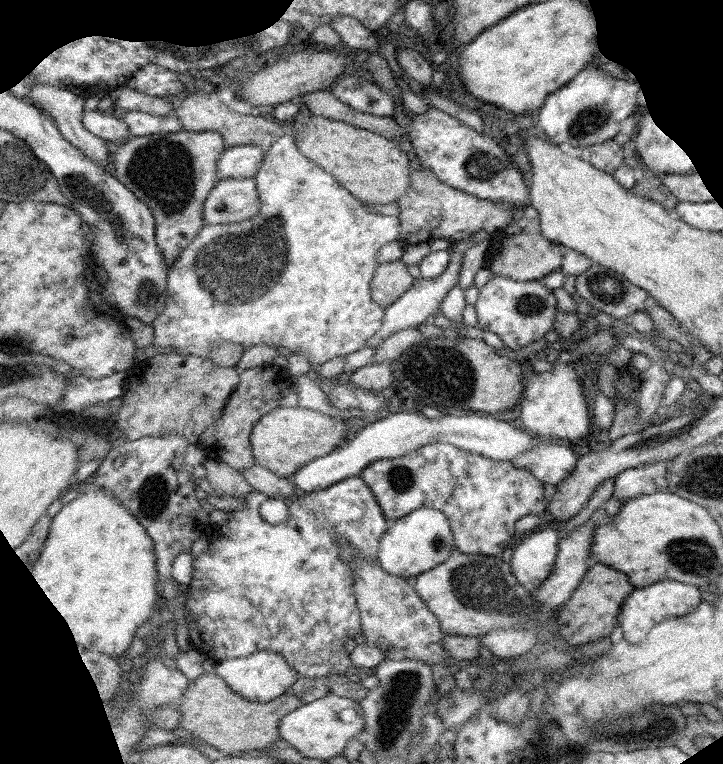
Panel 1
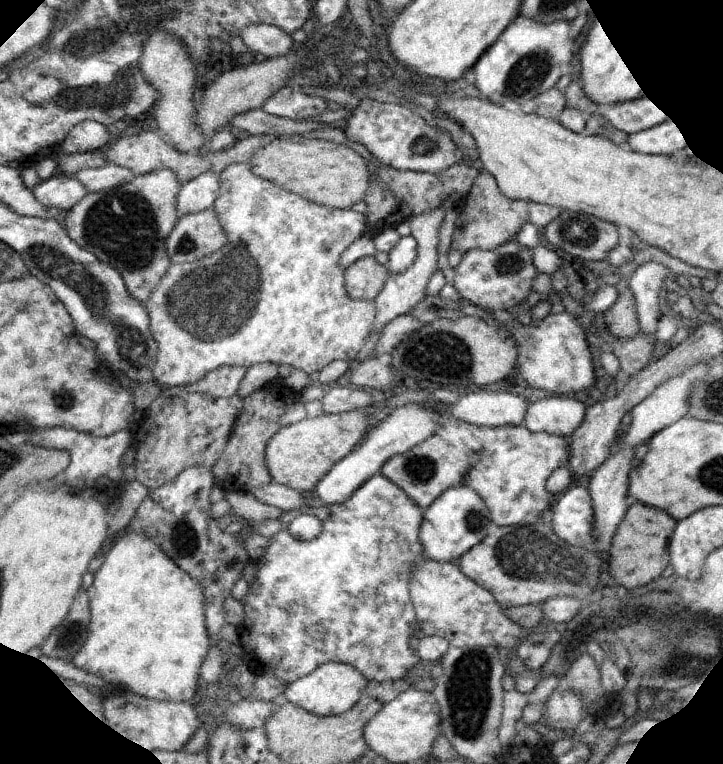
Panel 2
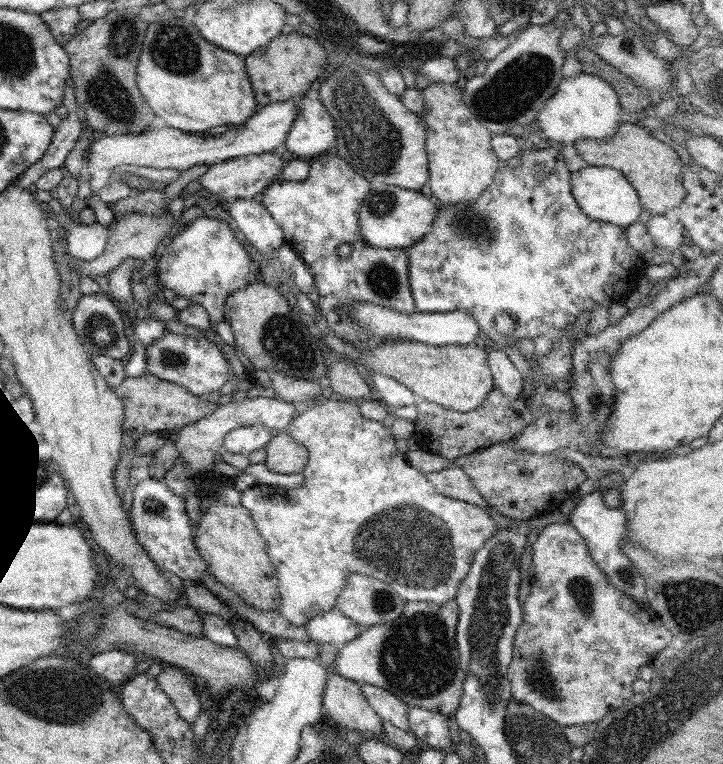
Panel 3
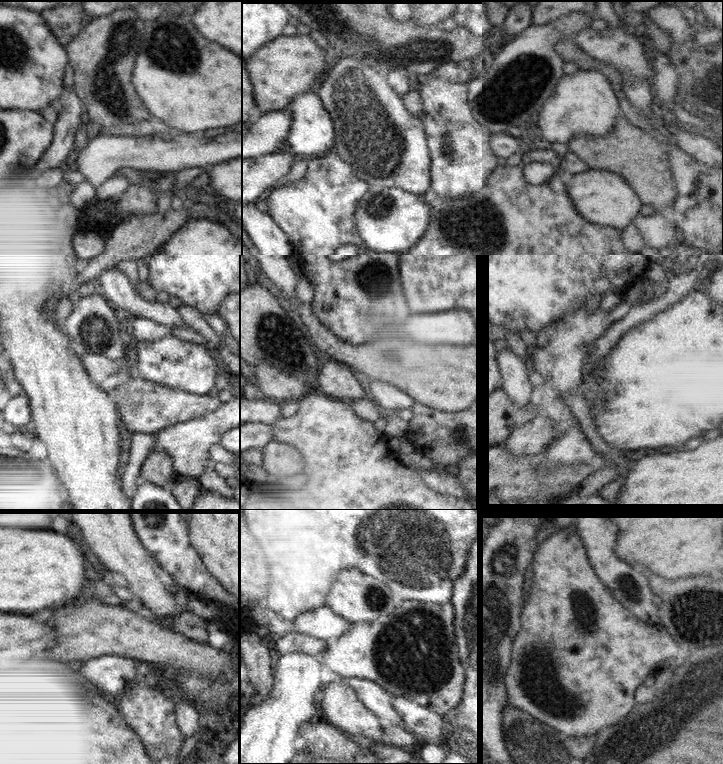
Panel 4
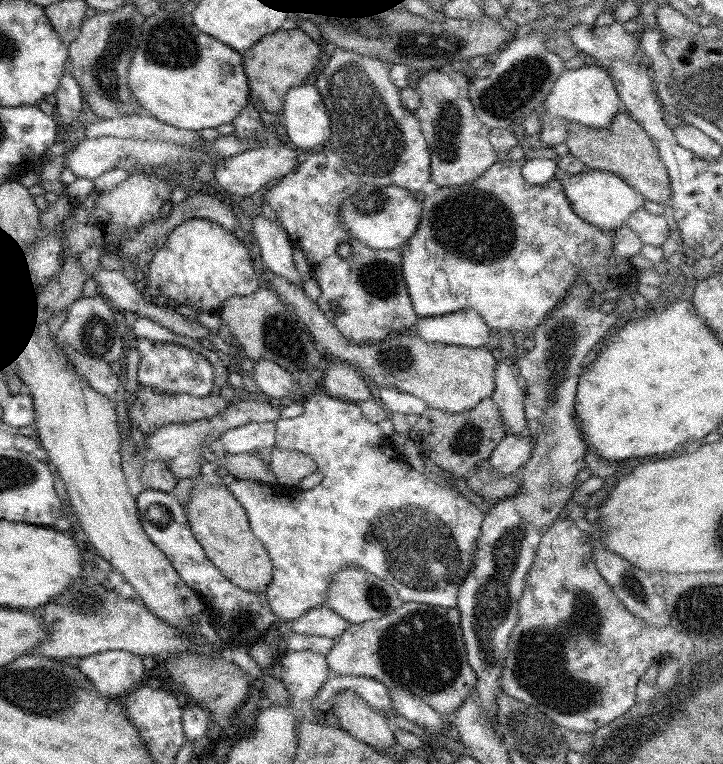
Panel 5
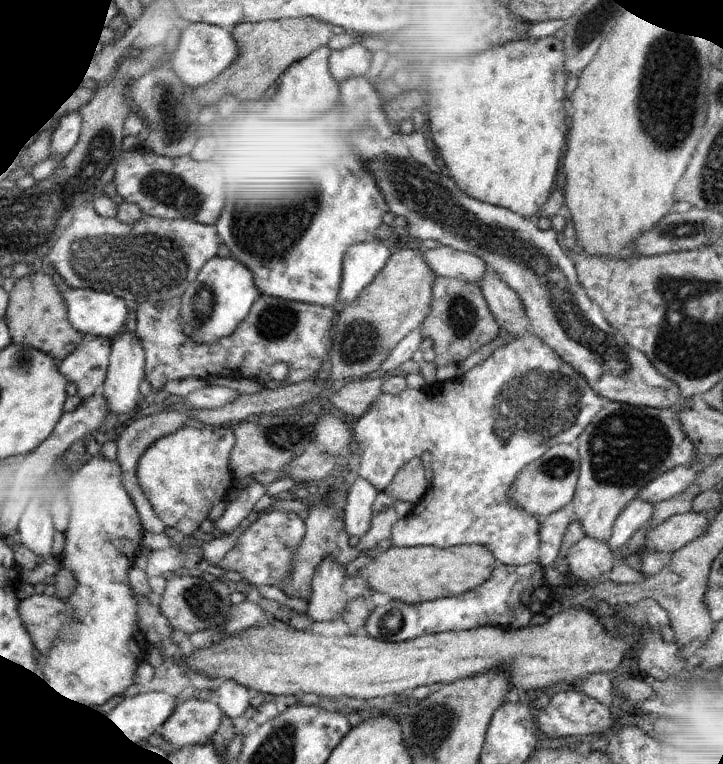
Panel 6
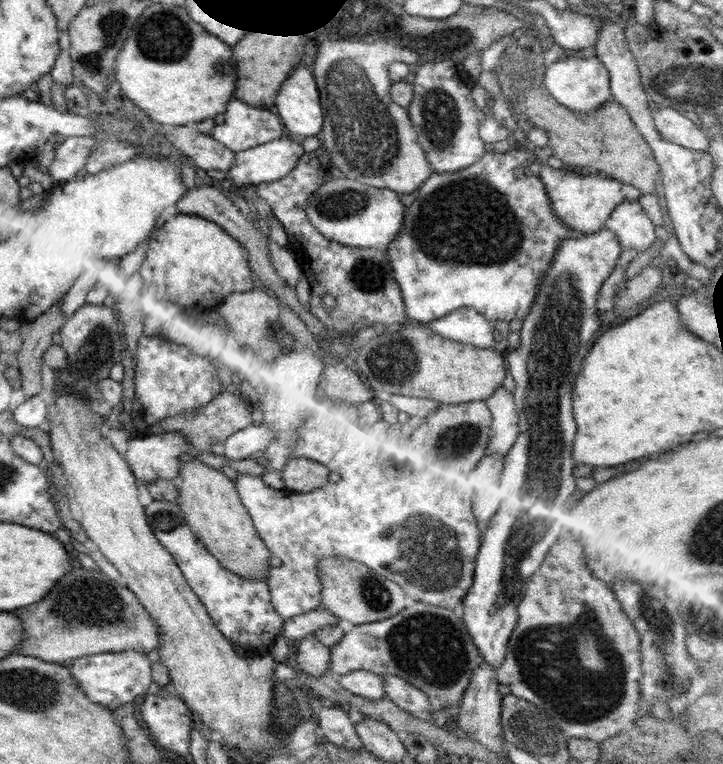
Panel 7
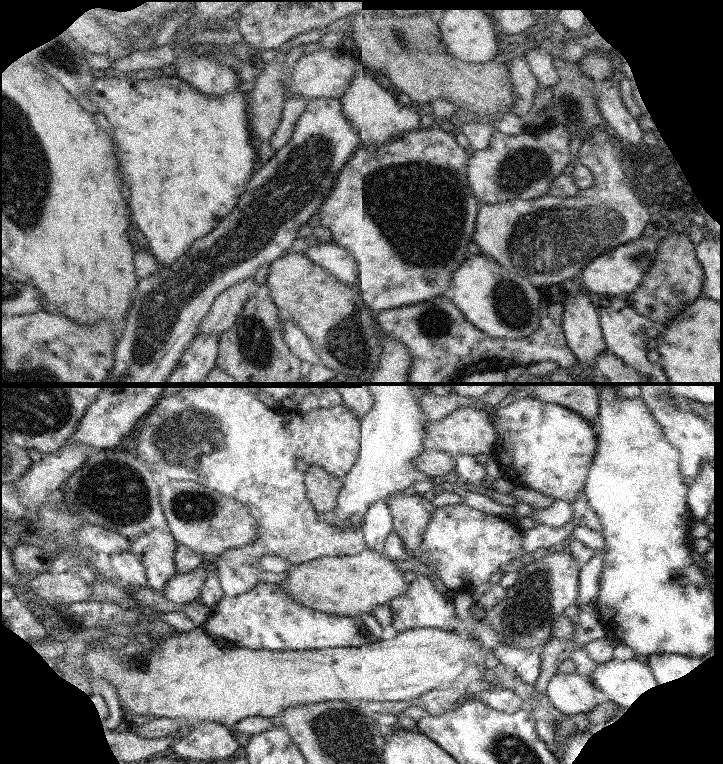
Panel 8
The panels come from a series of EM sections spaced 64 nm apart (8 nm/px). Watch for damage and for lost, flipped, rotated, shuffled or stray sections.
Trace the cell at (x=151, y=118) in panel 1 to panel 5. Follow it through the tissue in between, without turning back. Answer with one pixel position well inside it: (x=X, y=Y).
(x=376, y=694)

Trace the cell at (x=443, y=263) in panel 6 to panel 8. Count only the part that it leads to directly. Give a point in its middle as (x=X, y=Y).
(x=226, y=305)

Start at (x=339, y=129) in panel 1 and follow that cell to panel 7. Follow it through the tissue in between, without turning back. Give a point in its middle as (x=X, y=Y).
(x=215, y=516)

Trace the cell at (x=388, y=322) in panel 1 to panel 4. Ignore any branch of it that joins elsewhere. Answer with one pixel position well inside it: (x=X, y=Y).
(x=190, y=443)

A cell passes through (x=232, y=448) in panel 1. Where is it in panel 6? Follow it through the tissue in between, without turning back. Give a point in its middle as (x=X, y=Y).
(x=460, y=322)

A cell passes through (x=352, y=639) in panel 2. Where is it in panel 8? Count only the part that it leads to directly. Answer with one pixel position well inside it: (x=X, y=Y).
(x=400, y=214)

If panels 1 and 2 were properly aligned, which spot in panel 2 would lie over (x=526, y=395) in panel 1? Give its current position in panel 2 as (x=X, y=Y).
(x=525, y=357)

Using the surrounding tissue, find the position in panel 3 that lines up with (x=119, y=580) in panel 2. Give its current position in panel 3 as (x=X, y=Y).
(x=672, y=421)

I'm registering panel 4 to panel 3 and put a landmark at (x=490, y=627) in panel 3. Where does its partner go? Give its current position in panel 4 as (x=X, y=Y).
(x=490, y=635)

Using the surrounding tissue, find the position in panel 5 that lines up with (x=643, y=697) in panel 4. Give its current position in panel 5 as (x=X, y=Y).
(x=643, y=689)

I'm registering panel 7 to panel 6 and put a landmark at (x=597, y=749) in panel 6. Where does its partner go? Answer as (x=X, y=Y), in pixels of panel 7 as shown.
(x=145, y=761)

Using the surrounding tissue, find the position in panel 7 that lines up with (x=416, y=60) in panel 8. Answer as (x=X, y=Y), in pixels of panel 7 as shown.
(x=589, y=135)

